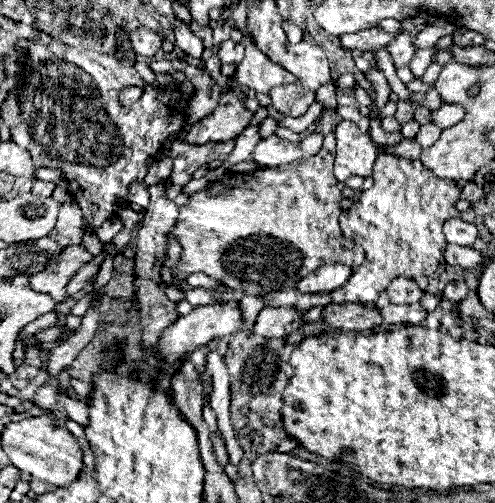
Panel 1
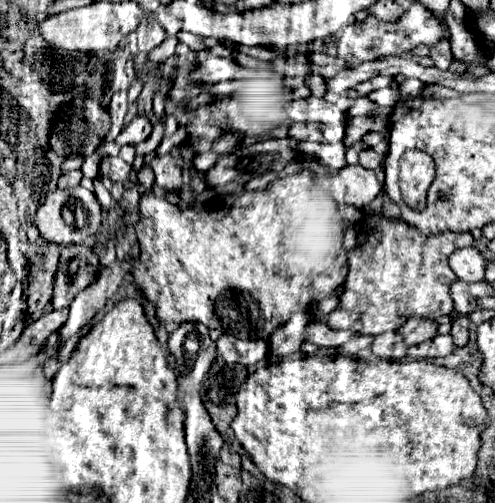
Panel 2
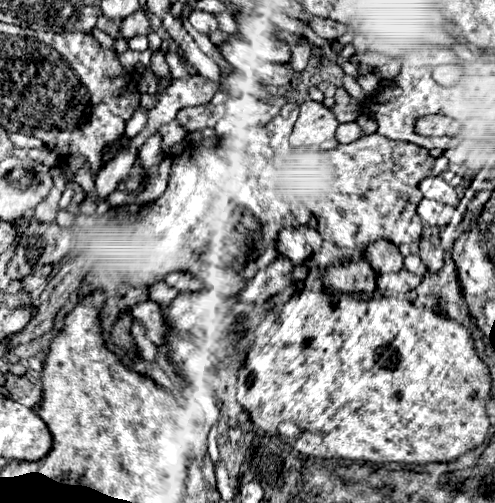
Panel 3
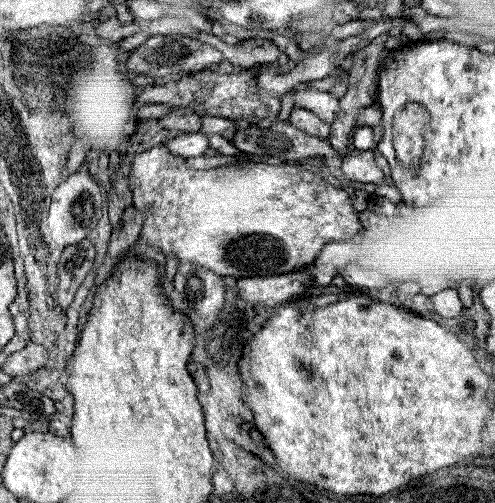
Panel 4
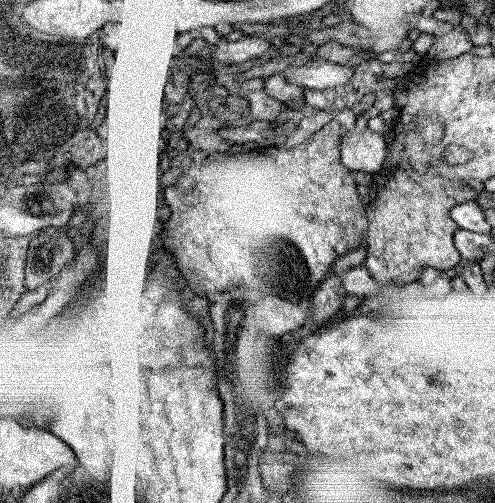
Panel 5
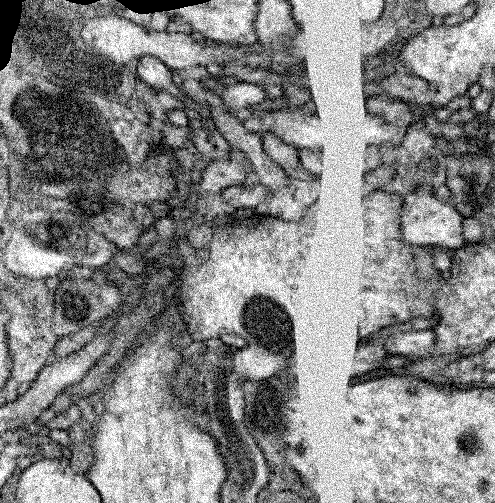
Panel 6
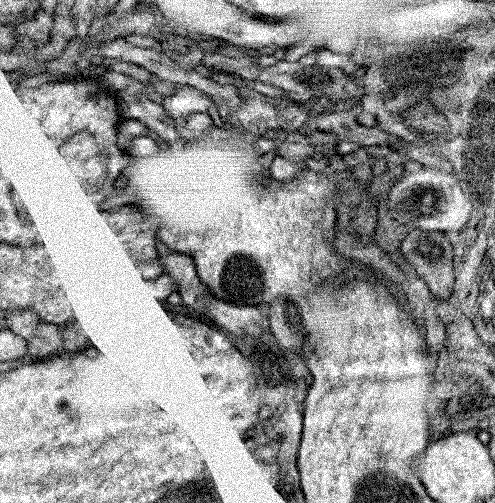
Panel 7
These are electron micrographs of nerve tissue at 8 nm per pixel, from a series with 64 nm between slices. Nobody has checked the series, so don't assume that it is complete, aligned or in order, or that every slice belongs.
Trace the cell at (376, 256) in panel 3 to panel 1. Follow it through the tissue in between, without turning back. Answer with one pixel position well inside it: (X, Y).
(405, 292)

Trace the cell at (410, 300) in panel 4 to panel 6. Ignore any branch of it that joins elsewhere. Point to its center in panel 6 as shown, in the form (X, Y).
(468, 370)

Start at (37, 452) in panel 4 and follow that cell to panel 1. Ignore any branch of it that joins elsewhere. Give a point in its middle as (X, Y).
(41, 446)

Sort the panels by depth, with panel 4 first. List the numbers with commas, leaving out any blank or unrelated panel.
4, 7, 2, 5, 6, 3, 1

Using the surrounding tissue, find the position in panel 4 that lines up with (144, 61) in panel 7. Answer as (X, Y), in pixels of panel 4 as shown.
(344, 51)

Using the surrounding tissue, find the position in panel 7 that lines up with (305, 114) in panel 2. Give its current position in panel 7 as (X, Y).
(197, 102)

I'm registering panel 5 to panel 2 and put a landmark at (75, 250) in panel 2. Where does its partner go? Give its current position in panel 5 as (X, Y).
(45, 236)

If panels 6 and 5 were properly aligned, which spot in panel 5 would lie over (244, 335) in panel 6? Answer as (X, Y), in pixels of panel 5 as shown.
(256, 286)

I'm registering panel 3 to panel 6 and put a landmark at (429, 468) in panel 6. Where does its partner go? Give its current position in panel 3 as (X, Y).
(342, 381)

